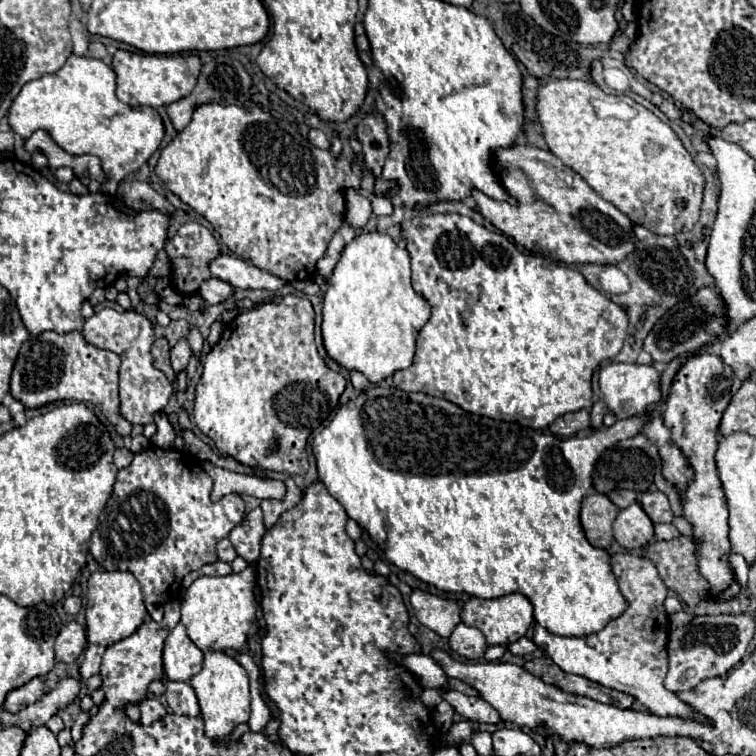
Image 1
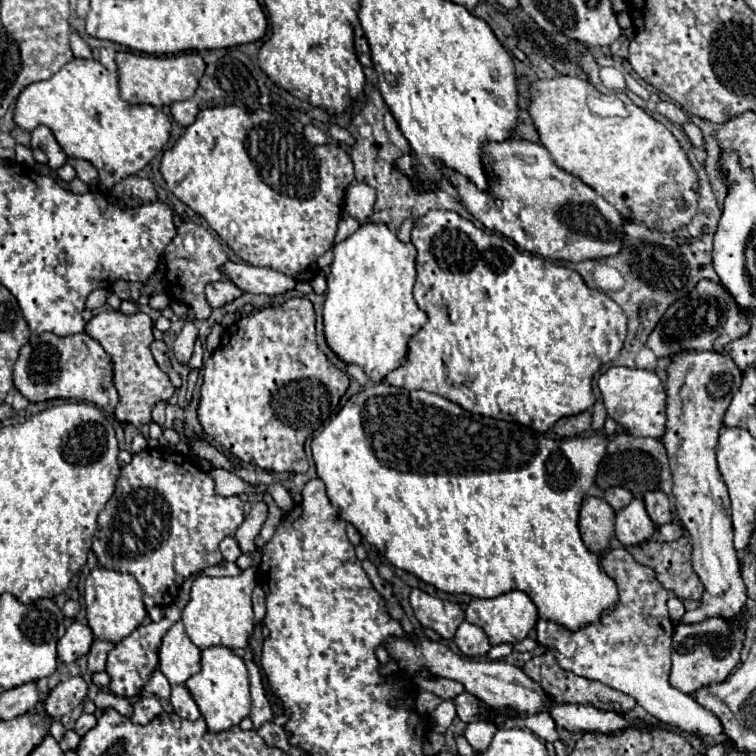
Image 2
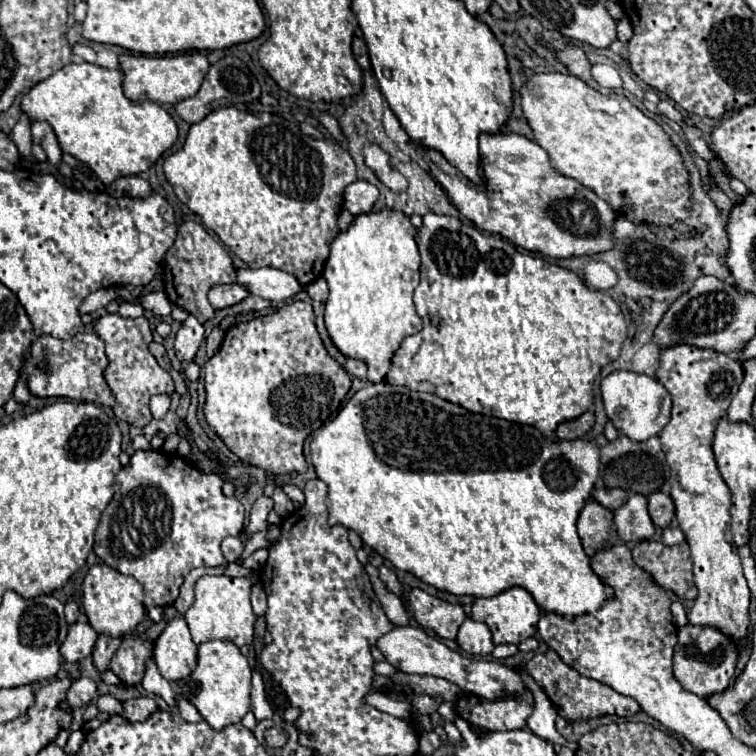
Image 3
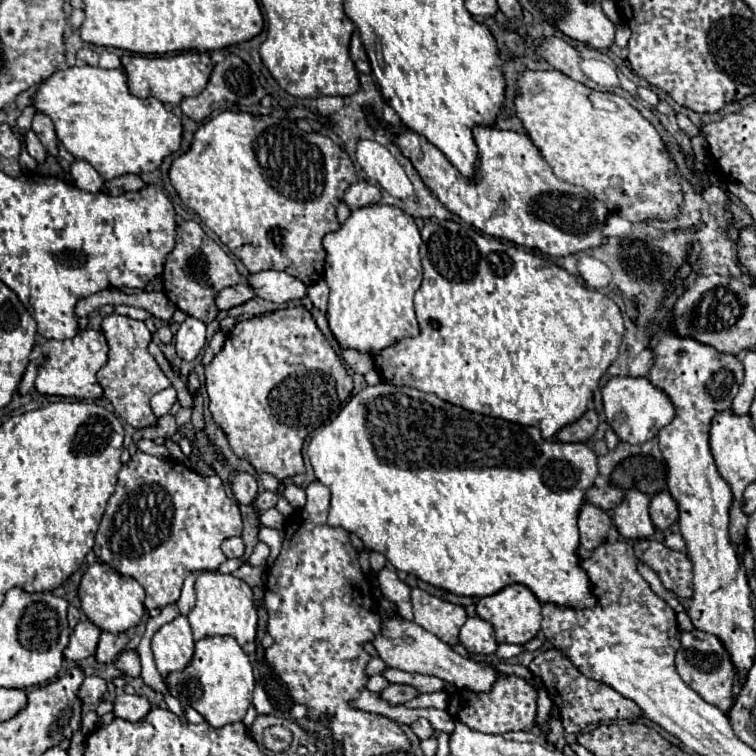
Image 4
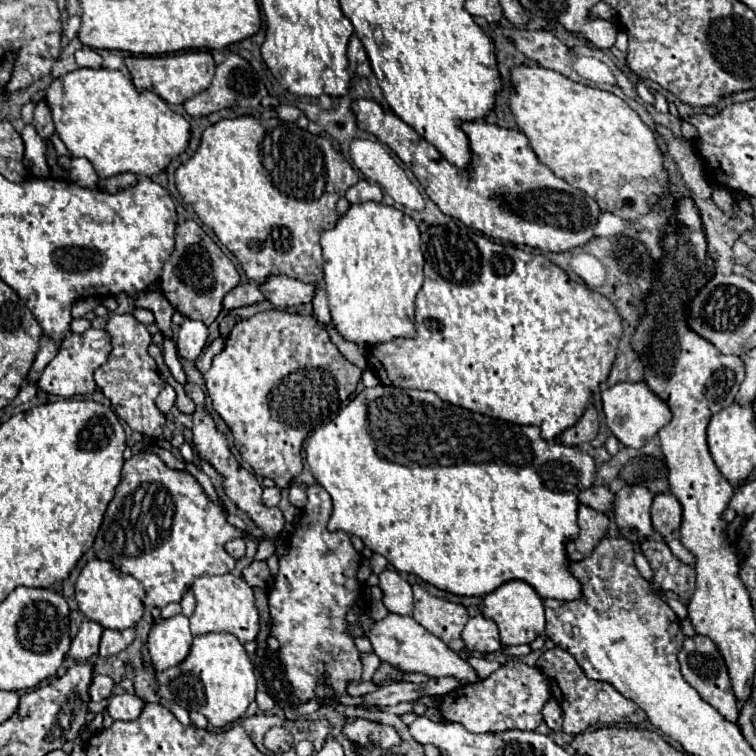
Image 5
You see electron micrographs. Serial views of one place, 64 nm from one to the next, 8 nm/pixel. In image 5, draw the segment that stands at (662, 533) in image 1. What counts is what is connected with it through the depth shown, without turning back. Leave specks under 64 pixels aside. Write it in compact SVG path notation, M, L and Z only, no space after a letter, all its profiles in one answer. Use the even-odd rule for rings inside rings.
M672 538L672 540L668 542L668 548L670 548L670 550L672 550L672 552L674 552L674 554L676 554L676 556L678 556L678 558L684 562L684 564L690 564L690 566L694 564L692 554L690 554L690 552L688 552L688 550L682 546L682 542L680 542L678 538Z

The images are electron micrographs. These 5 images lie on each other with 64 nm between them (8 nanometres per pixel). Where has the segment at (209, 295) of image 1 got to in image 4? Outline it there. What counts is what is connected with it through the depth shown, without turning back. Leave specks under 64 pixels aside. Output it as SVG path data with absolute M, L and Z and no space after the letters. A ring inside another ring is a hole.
M236 284L236 286L228 286L224 290L218 292L216 296L216 306L218 310L230 310L234 306L240 306L244 302L248 302L250 298L254 298L254 290L248 284Z

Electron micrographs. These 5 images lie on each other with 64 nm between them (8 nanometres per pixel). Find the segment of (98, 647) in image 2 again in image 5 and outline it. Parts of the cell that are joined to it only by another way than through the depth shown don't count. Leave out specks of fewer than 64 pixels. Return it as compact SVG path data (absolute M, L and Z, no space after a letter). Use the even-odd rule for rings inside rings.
M134 628L128 630L104 630L100 640L100 656L114 656L122 652L134 640Z

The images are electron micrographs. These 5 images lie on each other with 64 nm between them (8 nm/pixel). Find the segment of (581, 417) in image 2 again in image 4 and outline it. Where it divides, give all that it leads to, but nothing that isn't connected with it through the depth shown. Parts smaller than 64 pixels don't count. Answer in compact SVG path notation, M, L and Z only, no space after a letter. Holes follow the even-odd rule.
M588 410L582 418L576 422L560 428L556 438L560 442L586 442L598 428L598 414L594 410Z

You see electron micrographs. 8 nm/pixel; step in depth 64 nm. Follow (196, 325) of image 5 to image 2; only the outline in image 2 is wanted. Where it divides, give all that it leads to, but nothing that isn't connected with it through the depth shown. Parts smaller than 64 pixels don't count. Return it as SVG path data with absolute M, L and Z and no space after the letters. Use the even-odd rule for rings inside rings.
M191 308L188 310L188 322L184 326L184 330L180 332L180 336L176 338L174 342L174 358L180 362L180 364L188 364L190 356L192 356L192 350L194 350L194 340L198 338L198 330L194 326L194 313Z

